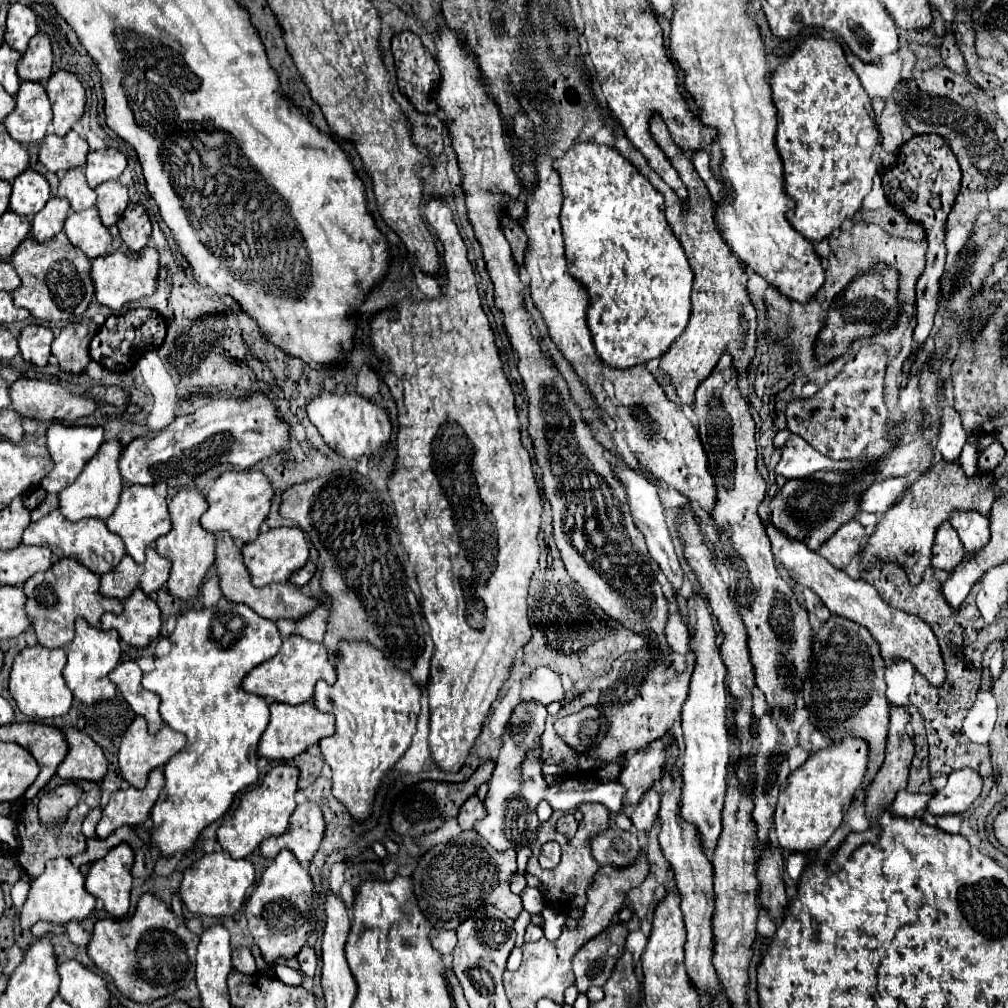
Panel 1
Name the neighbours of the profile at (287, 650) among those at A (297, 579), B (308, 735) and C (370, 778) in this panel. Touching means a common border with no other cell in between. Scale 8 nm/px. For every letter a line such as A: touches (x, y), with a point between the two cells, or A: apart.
A: apart
B: touches (290, 704)
C: touches (325, 680)

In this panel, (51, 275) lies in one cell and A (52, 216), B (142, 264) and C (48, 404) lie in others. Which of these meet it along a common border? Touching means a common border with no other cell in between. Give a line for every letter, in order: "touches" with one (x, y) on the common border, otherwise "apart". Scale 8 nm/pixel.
A: touches (44, 241)
B: touches (91, 281)
C: apart

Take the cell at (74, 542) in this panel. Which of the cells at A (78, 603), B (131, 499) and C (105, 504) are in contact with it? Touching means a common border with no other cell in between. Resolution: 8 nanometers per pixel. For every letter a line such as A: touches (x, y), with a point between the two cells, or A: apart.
A: touches (91, 570)
B: touches (117, 535)
C: touches (78, 519)

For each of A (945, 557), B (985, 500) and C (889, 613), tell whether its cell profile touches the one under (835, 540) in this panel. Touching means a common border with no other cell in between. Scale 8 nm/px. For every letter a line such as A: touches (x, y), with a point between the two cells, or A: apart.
A: apart
B: touches (862, 545)
C: touches (829, 561)

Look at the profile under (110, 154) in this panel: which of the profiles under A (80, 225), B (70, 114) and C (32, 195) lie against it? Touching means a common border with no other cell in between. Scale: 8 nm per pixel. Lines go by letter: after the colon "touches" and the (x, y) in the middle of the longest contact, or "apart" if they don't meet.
A: apart
B: apart
C: apart

